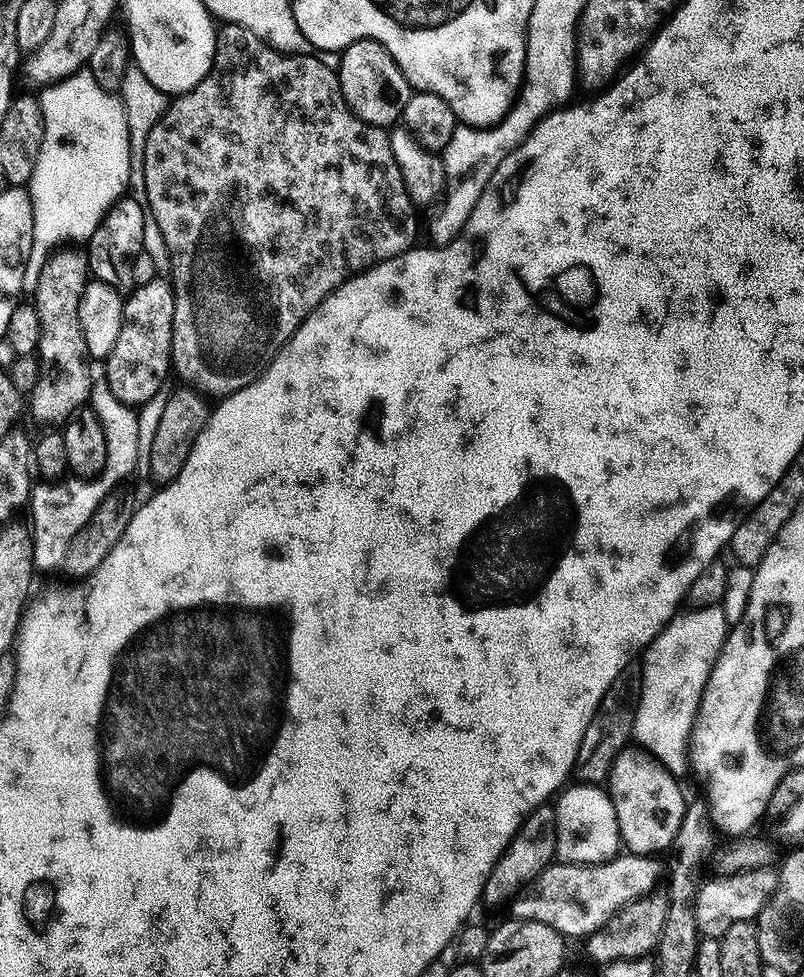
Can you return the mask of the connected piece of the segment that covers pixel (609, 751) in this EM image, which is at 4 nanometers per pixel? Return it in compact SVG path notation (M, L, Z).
M625 670L622 674L618 674L610 690L602 694L602 702L598 702L598 710L594 718L590 718L590 726L586 726L586 734L582 734L582 746L578 746L574 776L579 783L600 786L607 781L608 771L612 769L616 755L625 751L633 739L637 699L638 676L632 670Z

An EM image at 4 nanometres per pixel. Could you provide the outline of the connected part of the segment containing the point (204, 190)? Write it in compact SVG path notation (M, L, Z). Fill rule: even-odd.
M224 24L217 31L216 46L216 57L208 76L198 82L194 90L182 93L169 103L154 130L150 130L150 138L146 138L144 155L146 198L150 198L147 211L155 231L164 228L159 239L168 236L163 247L172 263L170 283L176 299L172 372L180 375L185 385L208 398L229 396L257 380L268 369L268 363L282 350L284 343L296 333L300 323L334 290L342 287L345 280L366 271L373 264L401 256L413 247L417 212L406 190L406 182L402 182L402 170L398 170L398 162L394 162L394 150L390 150L388 132L368 124L351 112L340 89L337 73L332 68L328 69L319 60L319 55L291 56L288 50L270 47L262 38L258 38L258 34L254 34L254 30L246 30L246 26L237 24Z

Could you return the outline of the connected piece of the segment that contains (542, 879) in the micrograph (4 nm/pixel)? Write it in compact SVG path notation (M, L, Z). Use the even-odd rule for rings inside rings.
M626 852L618 854L606 863L602 864L562 864L553 862L548 865L542 874L536 877L519 896L511 901L511 915L518 920L537 920L546 922L546 926L554 926L560 935L571 938L581 936L586 938L603 928L608 918L616 915L625 905L632 900L640 899L643 896L651 895L657 889L657 884L662 874L662 866L657 857L634 855Z

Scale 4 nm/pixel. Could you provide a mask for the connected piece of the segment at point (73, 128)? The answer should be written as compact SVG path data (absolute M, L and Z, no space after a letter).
M73 74L66 77L68 84L61 80L49 84L39 93L42 118L48 116L48 126L44 129L42 146L34 166L30 181L33 202L33 246L25 266L24 283L35 286L39 282L40 271L54 250L67 245L67 240L87 242L102 218L128 192L130 178L130 134L126 126L126 110L119 95L102 90L92 76Z

